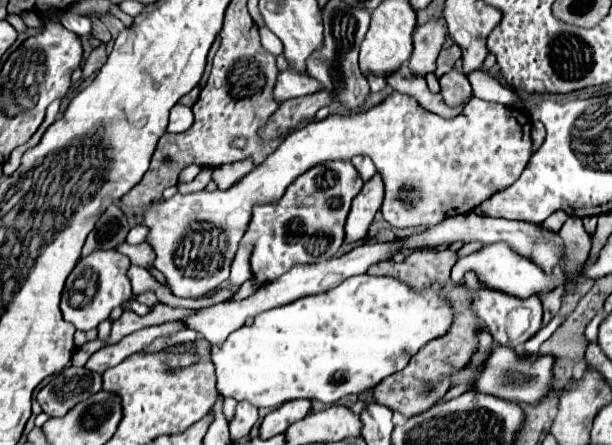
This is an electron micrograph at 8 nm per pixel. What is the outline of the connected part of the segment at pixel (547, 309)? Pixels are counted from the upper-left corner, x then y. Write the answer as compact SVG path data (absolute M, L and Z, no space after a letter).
M560 287L558 291L550 291L550 295L542 295L542 305L544 305L544 325L558 313L560 303L562 303L562 295L564 295L564 287Z

